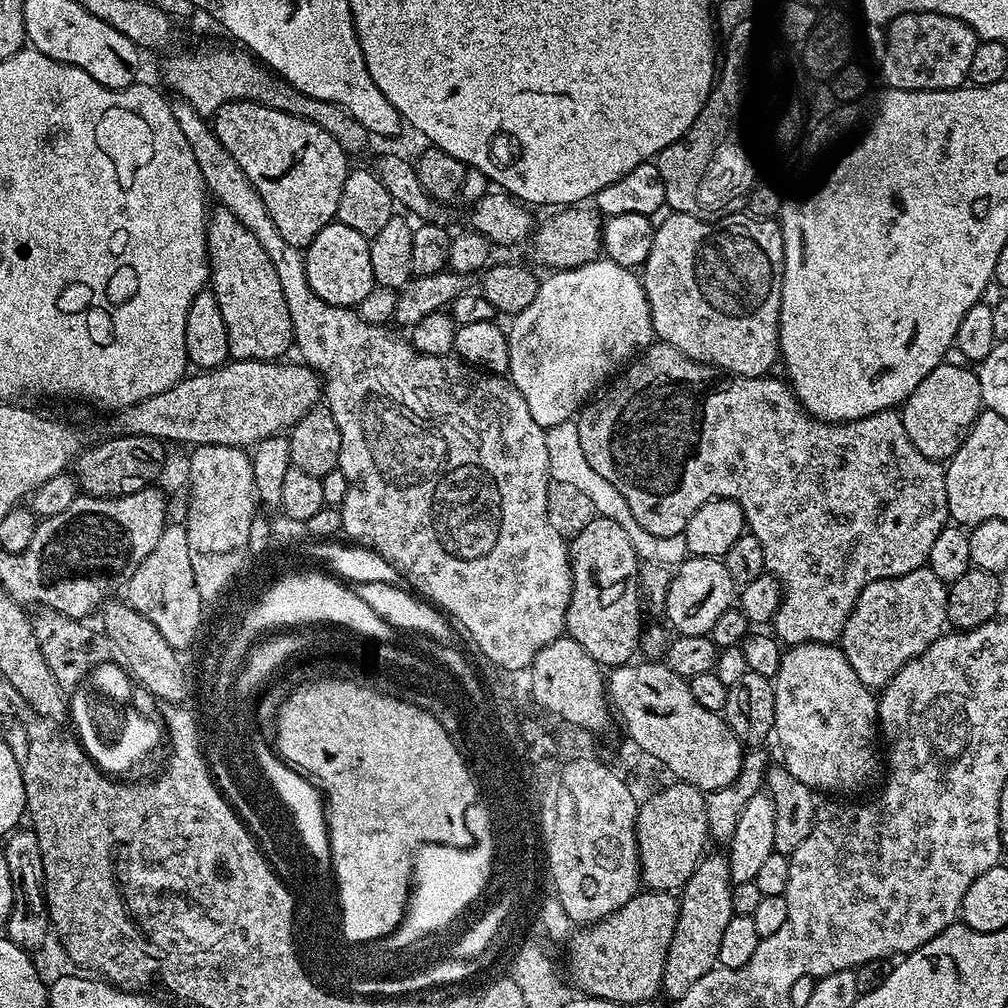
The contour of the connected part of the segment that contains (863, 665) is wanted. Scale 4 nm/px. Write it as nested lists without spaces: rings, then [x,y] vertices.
[[[925,566],[910,574],[870,582],[858,594],[858,602],[850,618],[846,618],[838,647],[865,686],[879,690],[906,662],[921,656],[945,631],[947,624],[948,589],[938,574]]]

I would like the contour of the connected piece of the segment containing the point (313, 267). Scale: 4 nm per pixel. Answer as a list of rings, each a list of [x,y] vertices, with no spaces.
[[[339,222],[328,224],[308,243],[304,252],[304,273],[310,282],[310,290],[314,290],[322,302],[355,309],[376,284],[374,270],[370,270],[369,237]]]

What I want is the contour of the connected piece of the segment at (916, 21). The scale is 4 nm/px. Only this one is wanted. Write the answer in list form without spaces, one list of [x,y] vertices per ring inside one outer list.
[[[907,12],[906,14],[902,14],[898,19],[891,21],[891,23],[887,25],[886,39],[888,41],[888,51],[886,53],[886,63],[883,67],[885,66],[884,76],[888,79],[888,82],[886,82],[887,87],[901,88],[902,90],[910,90],[911,92],[945,92],[948,88],[961,87],[961,85],[968,80],[970,62],[974,62],[974,50],[978,43],[976,31],[970,26],[966,26],[966,22],[962,22],[958,18],[934,14],[933,12]]]

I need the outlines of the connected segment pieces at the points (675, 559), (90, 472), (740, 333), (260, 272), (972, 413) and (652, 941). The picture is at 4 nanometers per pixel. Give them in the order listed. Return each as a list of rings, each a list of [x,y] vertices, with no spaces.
[[[575,419],[558,422],[558,426],[547,429],[546,454],[550,457],[549,477],[574,486],[580,493],[586,494],[586,497],[590,498],[590,502],[593,503],[595,515],[610,518],[610,522],[618,522],[618,526],[622,526],[622,530],[626,530],[626,535],[630,537],[630,546],[634,546],[637,557],[641,561],[649,560],[652,564],[679,566],[682,561],[688,559],[688,547],[683,532],[659,536],[650,534],[650,530],[638,526],[638,518],[634,518],[634,510],[630,510],[626,498],[622,498],[619,490],[610,486],[610,482],[606,482],[606,478],[602,478],[602,474],[598,474],[598,470],[594,470],[594,466],[590,466],[590,462],[586,462],[586,454],[582,450],[582,441],[578,438],[578,426]]]
[[[153,436],[107,437],[85,447],[73,461],[77,487],[90,496],[124,496],[156,482],[166,458],[165,443]]]
[[[672,212],[664,221],[655,225],[656,233],[654,234],[654,242],[650,242],[650,258],[646,258],[642,269],[642,283],[644,293],[646,294],[646,302],[650,306],[650,318],[652,319],[652,330],[655,339],[661,344],[669,344],[674,346],[674,350],[678,350],[686,358],[690,358],[699,364],[708,364],[712,368],[719,368],[721,373],[731,374],[733,376],[766,376],[773,371],[772,367],[777,367],[778,357],[780,354],[780,303],[782,302],[782,274],[784,273],[784,239],[780,233],[780,225],[776,220],[754,220],[747,214],[741,216],[725,215],[723,218],[717,219],[715,222],[711,220],[699,220],[696,217],[690,217],[688,214]]]
[[[217,207],[217,212],[213,211],[208,217],[208,267],[210,269],[210,290],[218,298],[218,307],[222,309],[222,322],[226,322],[226,334],[228,335],[228,355],[233,360],[271,360],[279,361],[280,356],[287,348],[291,349],[294,344],[292,335],[292,323],[290,322],[290,310],[286,306],[286,297],[282,294],[282,285],[278,283],[278,270],[274,270],[274,262],[270,258],[270,254],[266,254],[266,250],[262,250],[262,242],[258,242],[258,238],[254,238],[254,234],[250,234],[250,230],[246,230],[246,226],[242,226],[242,222],[238,222],[238,218],[234,218],[234,214],[230,210]]]
[[[945,362],[930,370],[930,374],[914,386],[914,394],[907,396],[902,405],[900,417],[906,426],[906,438],[910,438],[915,449],[931,460],[951,460],[982,411],[983,398],[977,373],[960,364]]]
[[[637,891],[624,906],[614,910],[601,920],[577,927],[567,941],[568,968],[576,979],[579,990],[585,997],[600,997],[610,1002],[622,1002],[625,1006],[640,1004],[651,998],[660,987],[660,978],[664,973],[666,954],[674,926],[678,922],[680,906],[677,897],[670,892]]]

